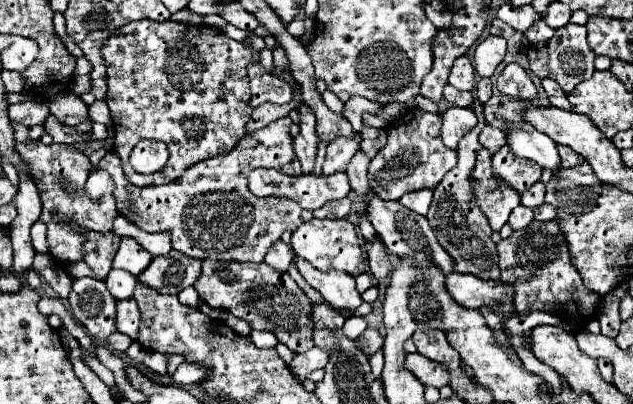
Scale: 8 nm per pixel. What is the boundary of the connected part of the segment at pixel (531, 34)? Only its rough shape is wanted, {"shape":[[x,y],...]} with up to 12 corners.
{"shape":[[543,20],[525,32],[531,44],[545,42],[553,36]]}

